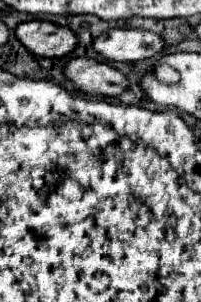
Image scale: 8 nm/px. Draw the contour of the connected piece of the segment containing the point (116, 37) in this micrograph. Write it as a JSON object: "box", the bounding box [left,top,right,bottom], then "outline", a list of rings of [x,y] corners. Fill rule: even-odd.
{"box":[93,29,165,61],"outline":[[[111,29],[93,39],[93,51],[109,61],[139,61],[153,57],[165,47],[163,39],[143,29]]]}

